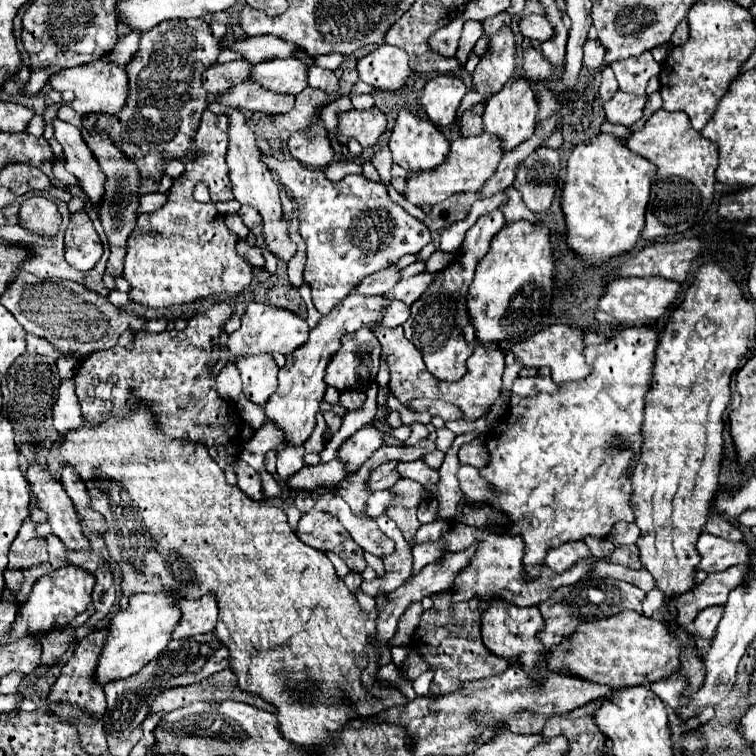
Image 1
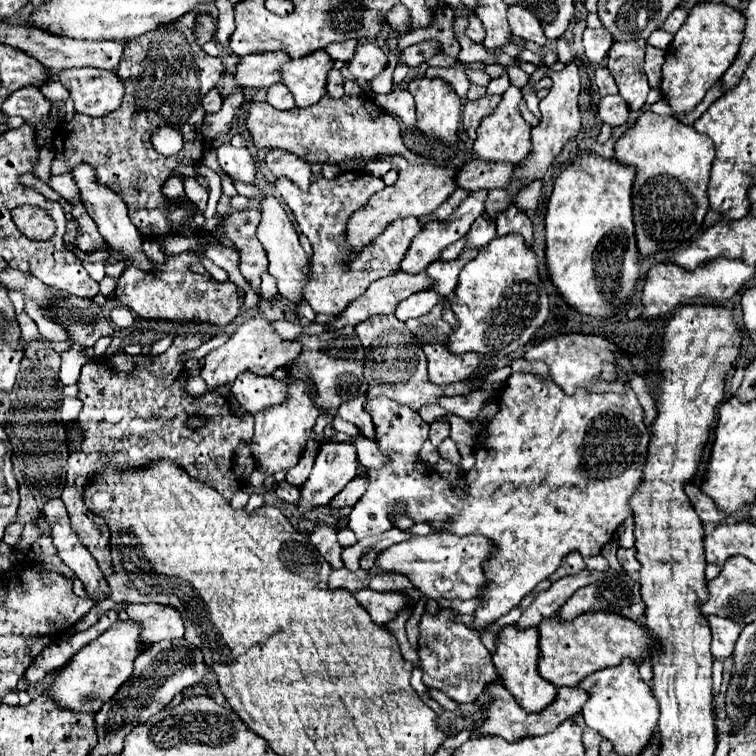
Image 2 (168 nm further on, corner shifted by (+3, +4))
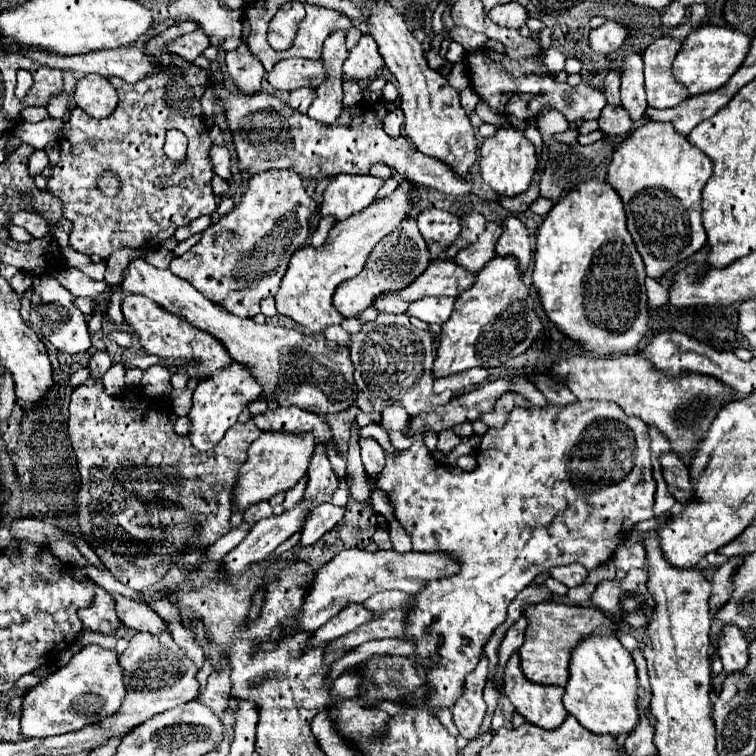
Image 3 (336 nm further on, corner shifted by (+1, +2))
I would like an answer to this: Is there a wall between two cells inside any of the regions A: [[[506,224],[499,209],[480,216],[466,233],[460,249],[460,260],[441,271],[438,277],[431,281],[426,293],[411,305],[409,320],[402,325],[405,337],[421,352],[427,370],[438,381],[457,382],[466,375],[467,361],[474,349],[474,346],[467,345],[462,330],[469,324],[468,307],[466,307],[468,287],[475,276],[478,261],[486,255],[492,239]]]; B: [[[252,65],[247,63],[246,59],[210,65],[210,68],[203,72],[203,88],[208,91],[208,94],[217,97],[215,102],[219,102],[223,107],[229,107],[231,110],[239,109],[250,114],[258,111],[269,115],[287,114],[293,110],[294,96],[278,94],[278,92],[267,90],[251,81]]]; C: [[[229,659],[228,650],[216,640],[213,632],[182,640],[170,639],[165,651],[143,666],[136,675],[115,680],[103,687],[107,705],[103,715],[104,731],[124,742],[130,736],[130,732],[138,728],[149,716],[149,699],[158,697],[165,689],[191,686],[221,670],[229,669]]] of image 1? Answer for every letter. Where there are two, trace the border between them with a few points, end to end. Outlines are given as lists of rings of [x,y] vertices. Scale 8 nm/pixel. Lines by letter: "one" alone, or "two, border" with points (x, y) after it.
A: one
B: two, border (250, 81), (235, 84), (216, 96)
C: one

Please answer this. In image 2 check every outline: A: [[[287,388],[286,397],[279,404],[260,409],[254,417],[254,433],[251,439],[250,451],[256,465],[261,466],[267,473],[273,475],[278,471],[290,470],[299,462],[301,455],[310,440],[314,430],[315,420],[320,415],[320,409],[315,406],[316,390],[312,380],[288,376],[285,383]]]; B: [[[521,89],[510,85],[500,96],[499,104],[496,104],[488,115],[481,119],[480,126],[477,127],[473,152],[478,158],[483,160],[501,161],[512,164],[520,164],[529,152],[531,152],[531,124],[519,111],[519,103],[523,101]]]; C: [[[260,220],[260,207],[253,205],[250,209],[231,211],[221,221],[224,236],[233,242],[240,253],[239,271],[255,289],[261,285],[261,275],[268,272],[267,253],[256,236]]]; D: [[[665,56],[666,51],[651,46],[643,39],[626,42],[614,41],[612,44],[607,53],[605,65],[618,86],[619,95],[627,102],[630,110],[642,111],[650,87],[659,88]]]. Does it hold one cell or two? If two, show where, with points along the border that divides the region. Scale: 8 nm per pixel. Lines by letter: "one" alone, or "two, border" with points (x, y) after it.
A: one
B: one
C: one
D: two, border (646, 43), (643, 70), (649, 87)

